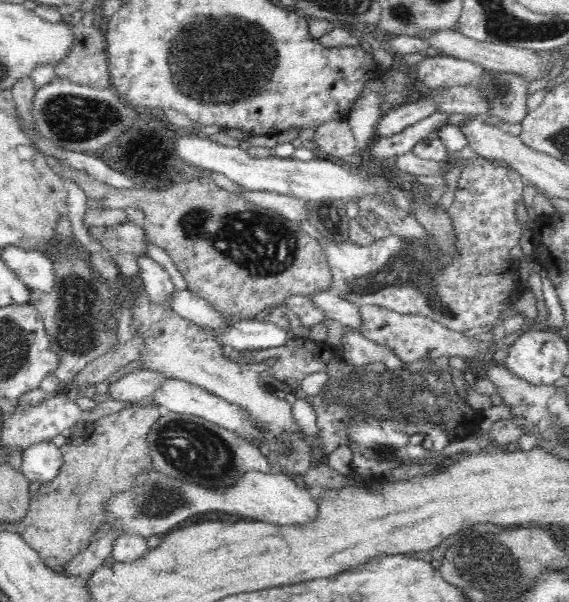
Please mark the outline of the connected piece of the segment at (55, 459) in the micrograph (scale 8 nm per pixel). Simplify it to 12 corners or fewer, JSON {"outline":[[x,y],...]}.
{"outline":[[51,440],[27,448],[21,471],[31,482],[53,482],[62,453]]}

